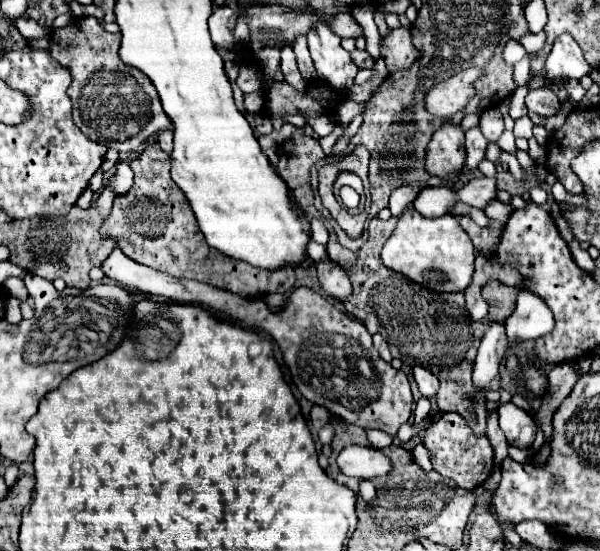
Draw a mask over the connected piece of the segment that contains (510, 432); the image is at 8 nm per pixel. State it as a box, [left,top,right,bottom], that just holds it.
[498,403,536,449]

